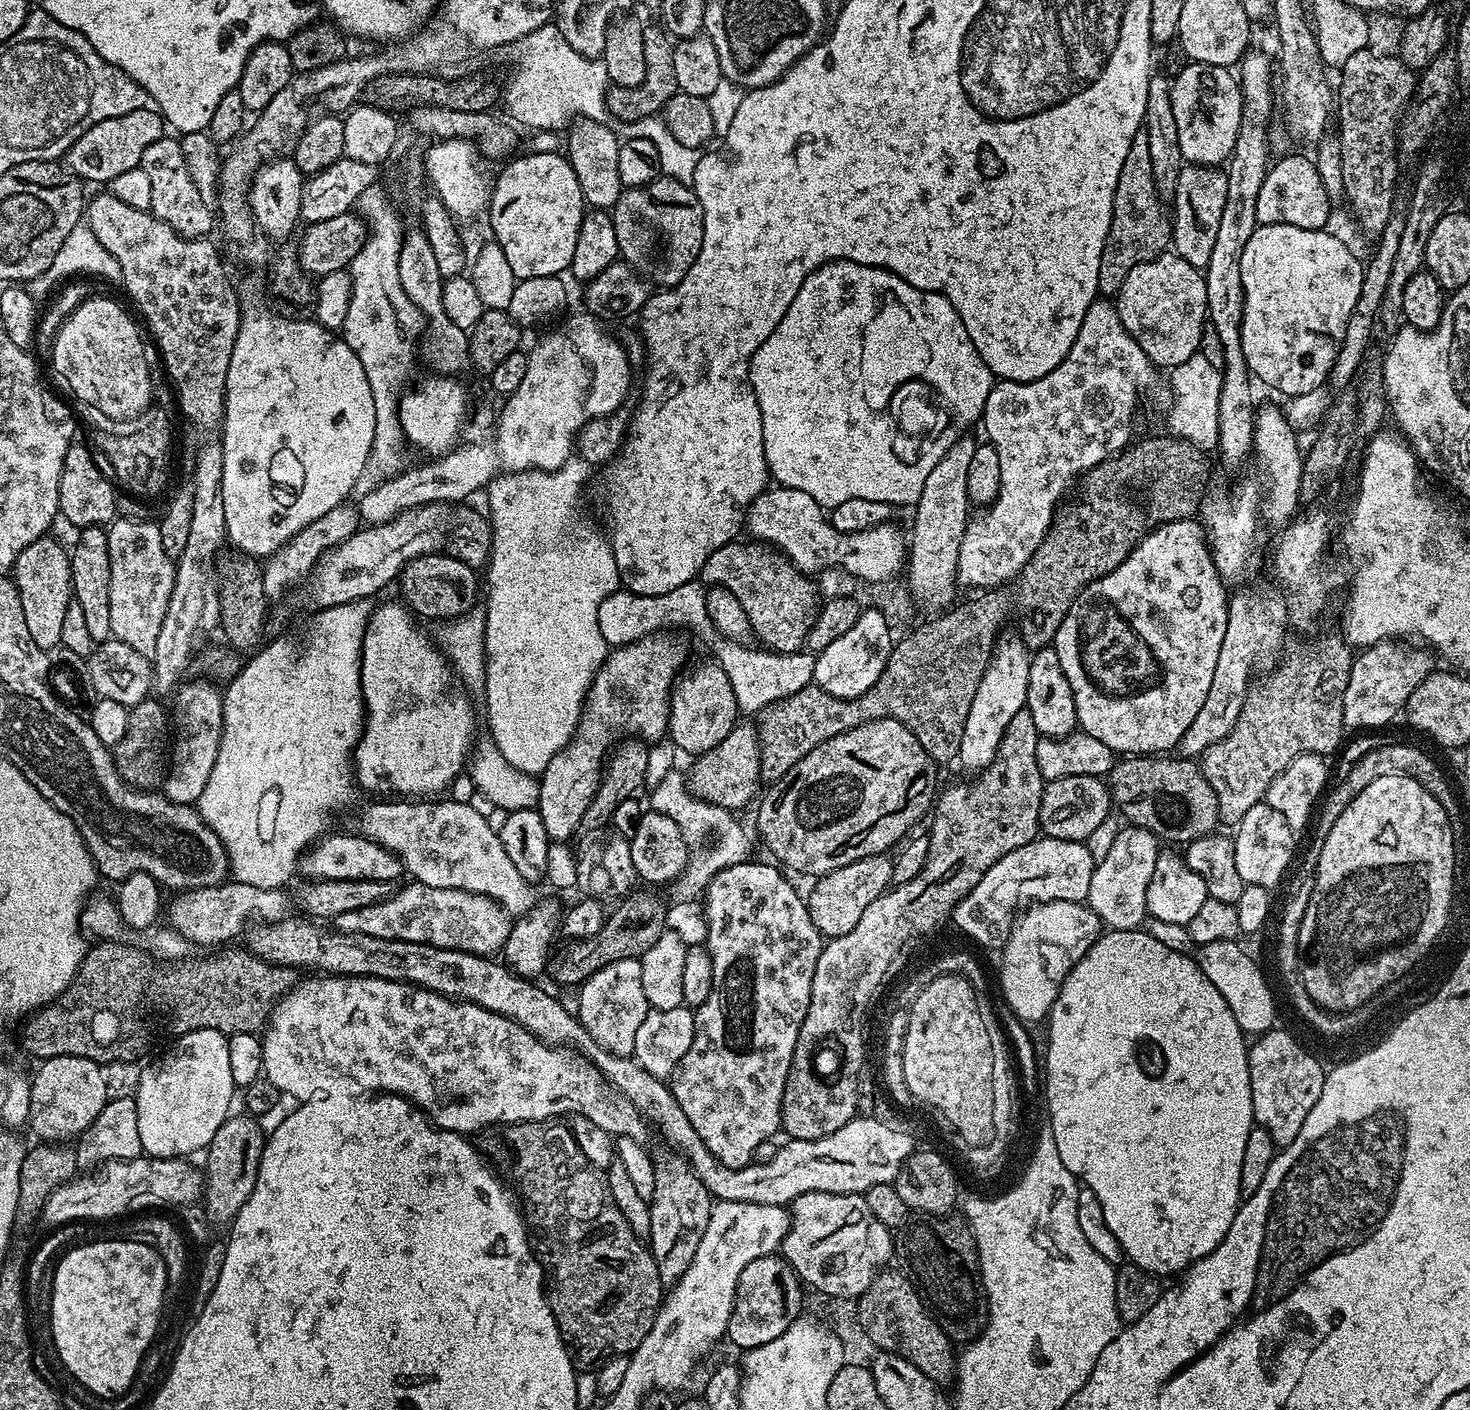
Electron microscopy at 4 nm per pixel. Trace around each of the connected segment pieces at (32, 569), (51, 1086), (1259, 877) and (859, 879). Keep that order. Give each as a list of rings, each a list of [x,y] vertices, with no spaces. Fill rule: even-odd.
[[[45,534],[34,542],[30,542],[30,546],[26,546],[26,550],[22,550],[22,554],[18,554],[16,563],[10,569],[11,579],[15,583],[18,598],[22,602],[22,615],[25,616],[26,626],[30,629],[30,638],[34,638],[34,646],[45,650],[52,650],[52,647],[60,644],[66,606],[74,599],[72,595],[72,561],[69,549],[63,548],[58,541],[51,540],[50,537],[51,535]]]
[[[58,1055],[56,1058],[41,1061],[37,1067],[38,1070],[29,1081],[29,1130],[38,1136],[36,1138],[39,1141],[49,1143],[64,1142],[87,1131],[94,1118],[101,1113],[102,1106],[110,1099],[103,1067],[92,1059],[80,1058],[78,1055]]]
[[[1261,802],[1250,806],[1250,810],[1246,810],[1246,818],[1239,820],[1235,828],[1234,866],[1238,866],[1238,874],[1242,882],[1245,885],[1253,884],[1269,890],[1275,889],[1275,884],[1280,879],[1283,881],[1286,873],[1293,867],[1292,851],[1296,848],[1297,837],[1286,822],[1286,818],[1278,814],[1274,806]],[[1284,871],[1286,871],[1285,876]]]
[[[888,854],[867,856],[858,862],[850,862],[850,866],[828,872],[813,883],[816,885],[813,886],[812,893],[807,893],[806,903],[810,918],[821,937],[847,938],[850,930],[858,926],[858,918],[866,914],[866,906],[889,891],[892,884],[892,861],[893,857]]]

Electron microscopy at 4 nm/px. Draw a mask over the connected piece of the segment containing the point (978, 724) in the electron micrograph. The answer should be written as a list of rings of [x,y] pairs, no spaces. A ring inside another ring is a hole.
[[[1020,635],[997,636],[992,657],[986,666],[986,674],[982,674],[982,682],[978,682],[978,690],[974,694],[974,702],[970,702],[970,714],[966,714],[966,730],[962,730],[958,764],[969,768],[972,774],[979,773],[996,761],[998,746],[1002,742],[1002,734],[1006,734],[1006,726],[1010,726],[1010,718],[1014,718],[1018,710],[1025,708],[1031,661],[1030,650],[1024,645]]]

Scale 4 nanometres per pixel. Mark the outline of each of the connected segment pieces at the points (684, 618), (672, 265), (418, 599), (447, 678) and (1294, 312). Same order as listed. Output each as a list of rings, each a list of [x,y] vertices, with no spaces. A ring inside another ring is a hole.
[[[699,579],[686,582],[682,586],[678,586],[678,590],[670,590],[661,596],[639,596],[627,590],[618,590],[607,596],[598,606],[598,630],[602,634],[602,638],[612,648],[621,648],[624,644],[633,644],[635,640],[641,640],[643,636],[659,633],[661,630],[667,629],[664,628],[667,624],[681,624],[684,628],[693,628],[704,640],[713,639],[712,652],[717,656],[713,657],[718,661],[720,668],[726,671],[727,678],[730,679],[730,684],[734,689],[736,707],[741,713],[758,714],[769,705],[800,693],[801,690],[812,684],[814,666],[816,665],[815,653],[807,650],[794,653],[775,652],[767,648],[738,644],[719,635],[711,622],[710,614],[707,613],[706,592]]]
[[[657,178],[641,188],[625,188],[618,202],[610,210],[614,222],[614,234],[618,234],[618,246],[623,263],[646,277],[656,286],[675,286],[686,279],[690,266],[698,260],[704,233],[704,215],[695,192],[687,184],[669,178]]]
[[[432,552],[428,556],[418,556],[409,560],[400,570],[398,585],[404,591],[407,607],[417,617],[426,616],[430,620],[447,622],[473,611],[476,600],[477,569],[466,566],[458,558]]]
[[[388,604],[385,608],[373,607],[368,625],[364,627],[360,689],[364,695],[366,719],[354,753],[354,780],[363,791],[365,788],[368,792],[395,794],[400,798],[436,798],[444,794],[439,792],[446,791],[469,763],[478,736],[476,712],[467,696],[469,693],[458,683],[448,657],[437,647],[433,637],[431,640],[424,636],[415,622],[407,607],[395,608]]]
[[[1261,224],[1252,233],[1250,240],[1246,242],[1246,250],[1242,254],[1242,290],[1244,291],[1244,313],[1242,314],[1242,326],[1240,336],[1260,336],[1260,340],[1242,340],[1242,352],[1248,363],[1249,373],[1257,381],[1269,384],[1276,392],[1281,392],[1284,398],[1291,398],[1296,395],[1309,394],[1316,387],[1322,387],[1329,383],[1329,372],[1336,360],[1340,346],[1337,340],[1328,340],[1328,336],[1344,336],[1336,332],[1336,256],[1348,249],[1349,245],[1336,236],[1331,236],[1328,230],[1302,230],[1298,226],[1289,224]],[[1308,336],[1324,336],[1324,340],[1308,340]]]

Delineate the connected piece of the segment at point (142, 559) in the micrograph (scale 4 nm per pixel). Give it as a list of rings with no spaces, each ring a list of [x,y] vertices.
[[[117,518],[112,521],[107,529],[108,545],[110,546],[110,630],[112,636],[117,640],[126,642],[126,646],[130,646],[130,650],[138,650],[138,654],[151,658],[154,654],[154,646],[158,642],[158,630],[162,630],[162,618],[166,618],[166,606],[170,602],[170,590],[174,590],[174,574],[176,566],[173,557],[166,554],[166,550],[162,547],[162,534],[160,533],[159,523],[148,520],[123,520]]]

